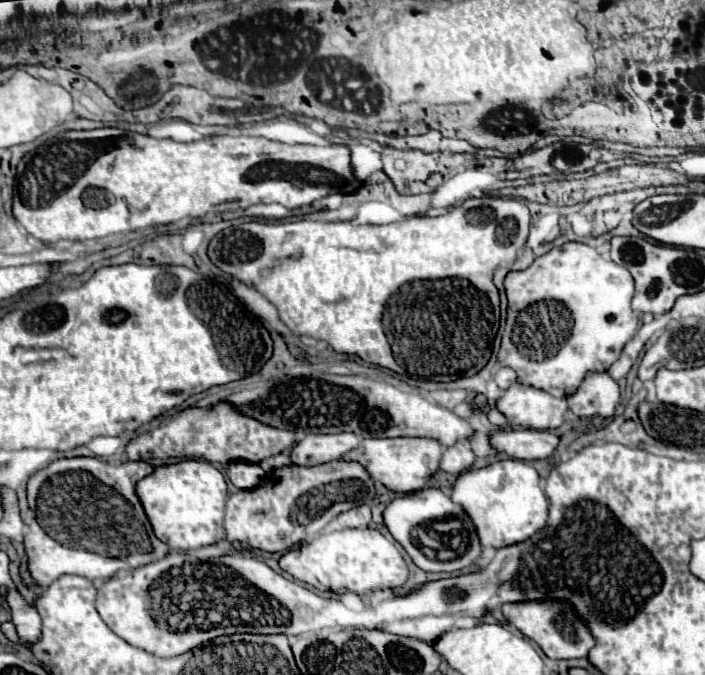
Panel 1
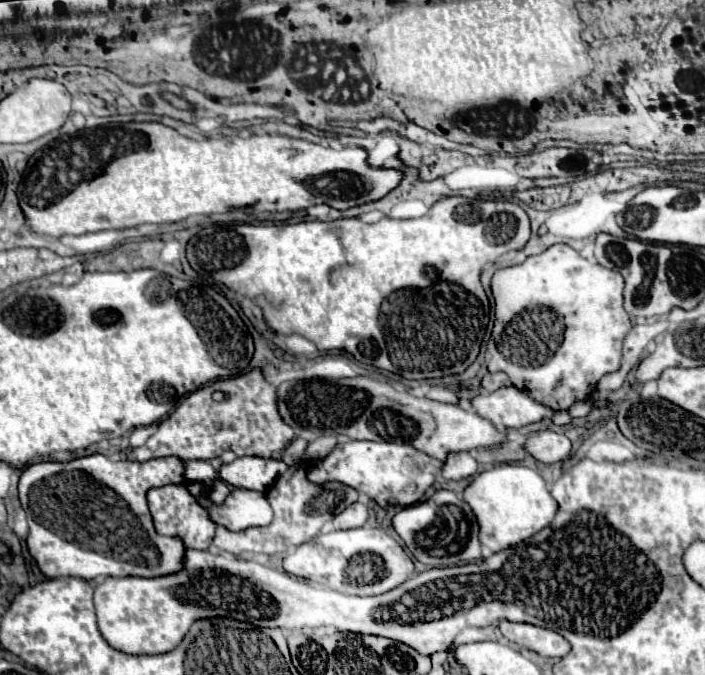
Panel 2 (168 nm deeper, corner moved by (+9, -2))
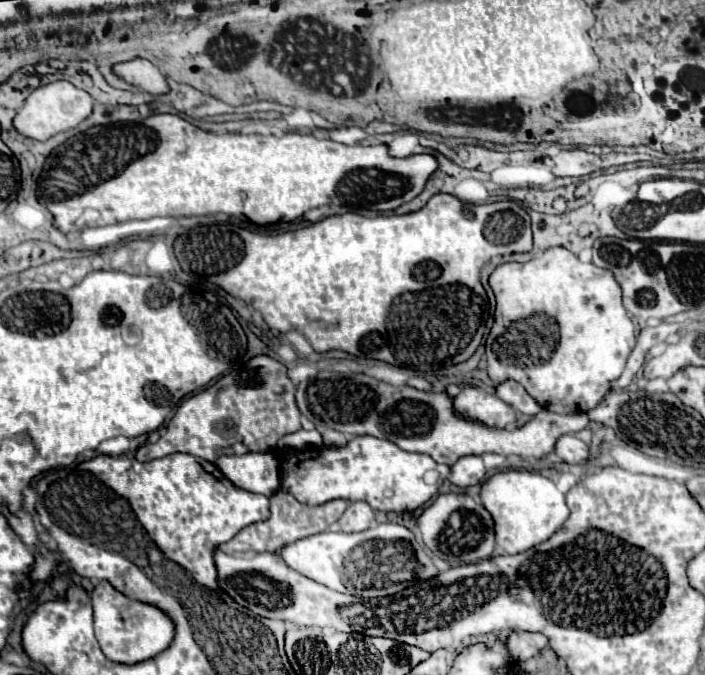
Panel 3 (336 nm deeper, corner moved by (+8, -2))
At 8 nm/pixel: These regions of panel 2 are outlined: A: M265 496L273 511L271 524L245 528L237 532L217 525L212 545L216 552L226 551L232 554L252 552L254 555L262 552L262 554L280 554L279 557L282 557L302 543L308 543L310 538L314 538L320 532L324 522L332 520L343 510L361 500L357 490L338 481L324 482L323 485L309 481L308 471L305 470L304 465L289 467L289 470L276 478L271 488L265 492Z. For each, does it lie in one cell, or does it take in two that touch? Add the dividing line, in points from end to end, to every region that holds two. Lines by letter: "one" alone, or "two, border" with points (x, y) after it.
A: one

